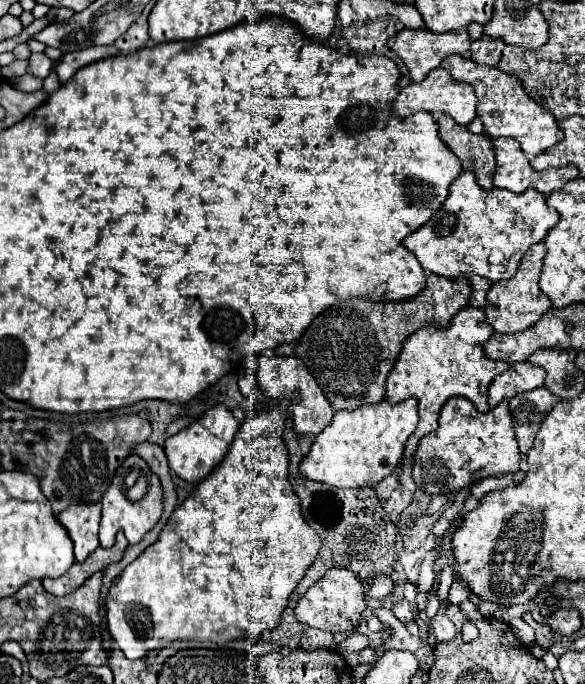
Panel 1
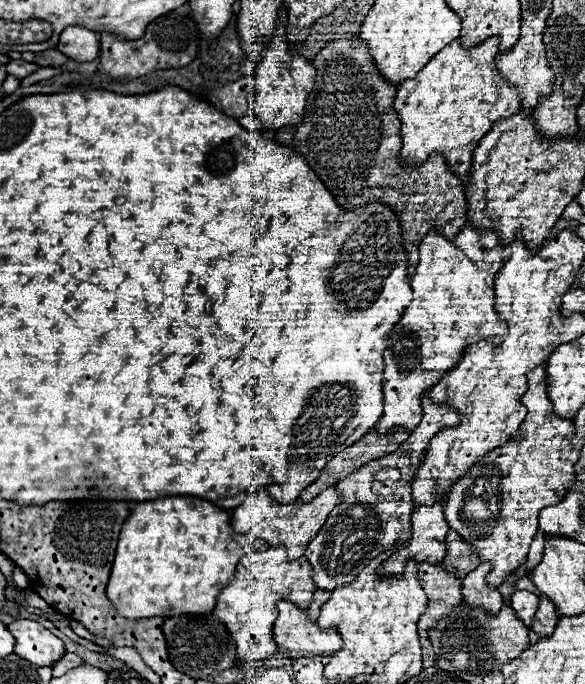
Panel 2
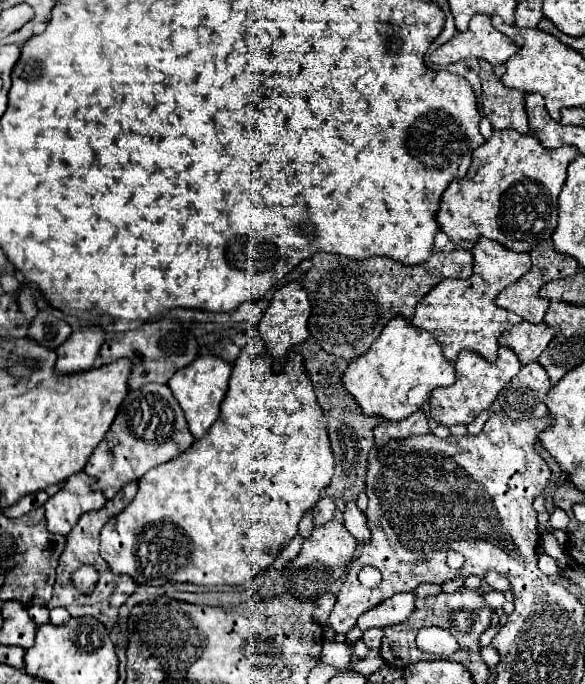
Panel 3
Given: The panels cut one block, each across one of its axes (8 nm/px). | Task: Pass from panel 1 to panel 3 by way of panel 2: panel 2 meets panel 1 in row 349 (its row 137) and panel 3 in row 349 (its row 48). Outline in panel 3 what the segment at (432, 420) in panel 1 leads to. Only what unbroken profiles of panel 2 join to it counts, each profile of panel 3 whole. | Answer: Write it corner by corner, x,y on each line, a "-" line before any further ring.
480,238
480,242
472,250
474,256
474,274
468,280
444,280
434,290
424,296
412,318
412,326
430,332
440,344
444,358
454,362
462,350
470,350
486,358
488,362
496,362
498,338
502,332
510,330
510,326
520,324
522,318
496,306
496,296
518,282
530,270
528,254
512,254
504,250
498,242
488,242

